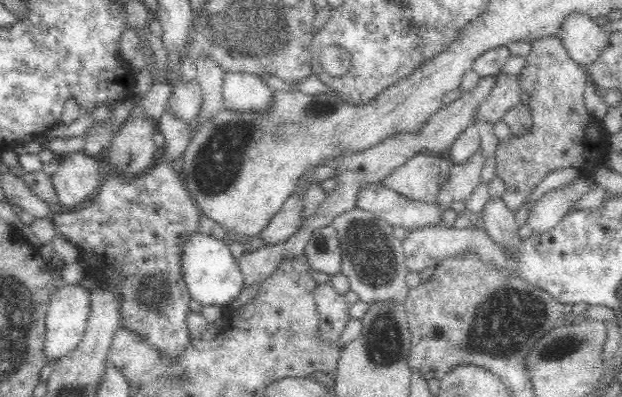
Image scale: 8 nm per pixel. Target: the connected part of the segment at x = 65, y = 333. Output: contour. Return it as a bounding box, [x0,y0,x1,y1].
[42,283,91,362]

